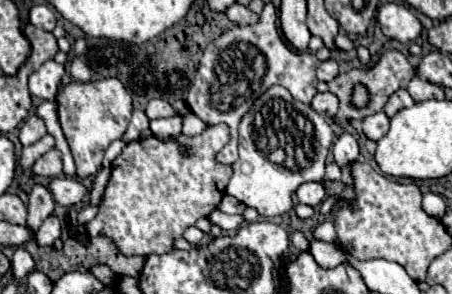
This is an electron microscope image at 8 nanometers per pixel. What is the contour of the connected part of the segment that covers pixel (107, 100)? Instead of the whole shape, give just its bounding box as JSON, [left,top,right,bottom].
[56,79,132,179]

